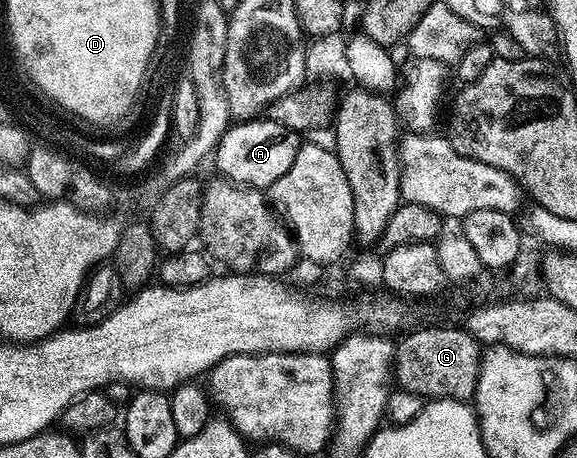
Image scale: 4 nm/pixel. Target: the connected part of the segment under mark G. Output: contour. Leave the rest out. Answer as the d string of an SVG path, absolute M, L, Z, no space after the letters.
M430 325L423 329L414 329L406 332L405 337L400 342L399 340L395 345L395 381L398 386L407 391L411 391L415 395L426 399L432 399L434 401L463 401L466 403L472 402L477 396L477 384L479 383L479 377L481 375L481 358L483 356L482 346L478 341L471 336L471 334L463 327L457 327L457 329L449 329L445 325Z

